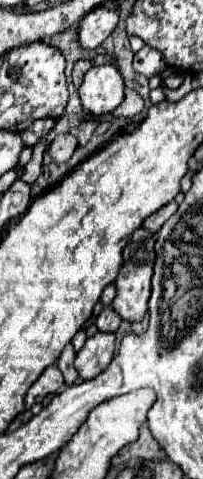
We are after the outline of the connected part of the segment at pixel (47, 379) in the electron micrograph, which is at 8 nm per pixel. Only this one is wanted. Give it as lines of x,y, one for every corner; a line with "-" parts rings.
53,364
49,366
41,378
29,388
29,392
25,394
25,410
29,410
35,402
41,402
45,396
53,394
53,392
59,392
65,388
65,382
63,382
63,376
59,372
59,368

